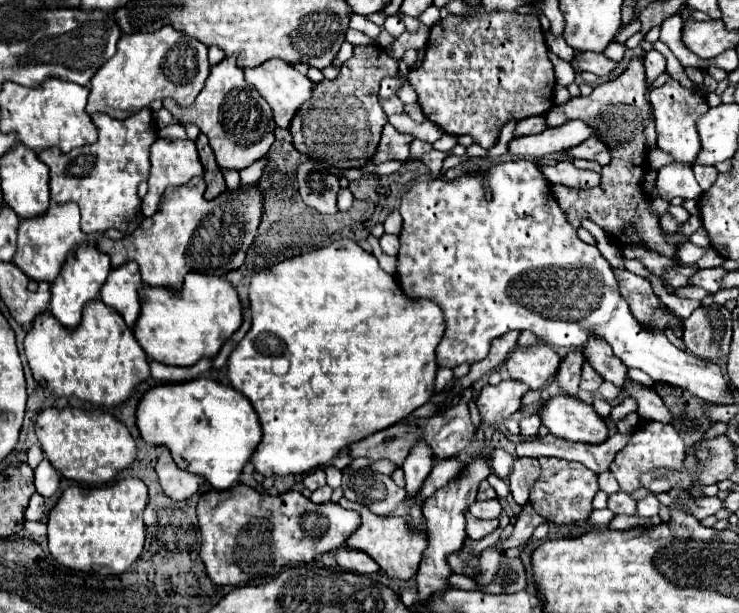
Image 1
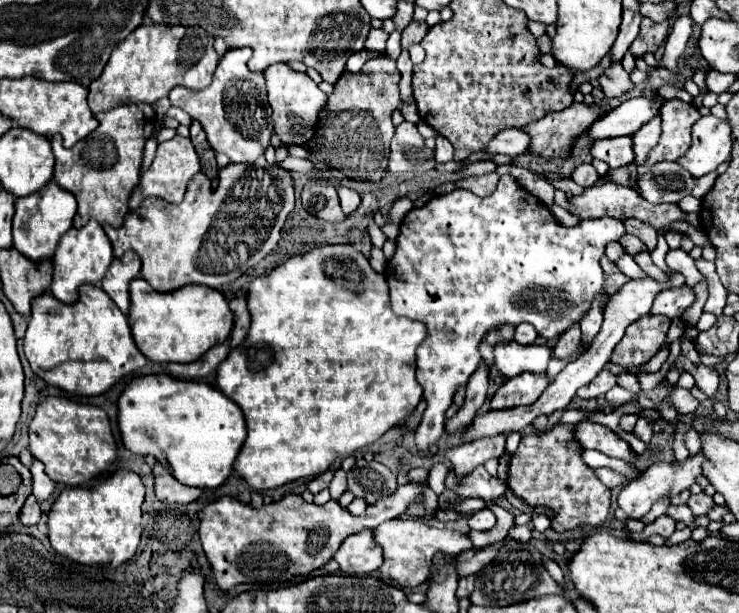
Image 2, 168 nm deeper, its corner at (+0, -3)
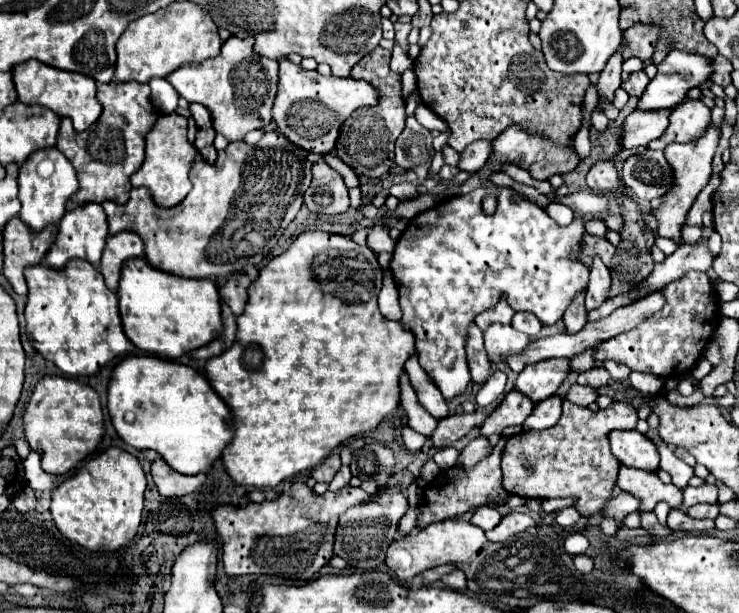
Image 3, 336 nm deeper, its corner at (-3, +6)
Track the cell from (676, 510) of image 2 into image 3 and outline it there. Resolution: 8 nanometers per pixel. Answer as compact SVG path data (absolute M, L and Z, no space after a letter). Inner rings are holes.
M620 466L618 472L618 486L640 498L640 510L652 510L658 502L666 502L670 508L680 508L682 506L682 490L676 488L674 484L664 484L656 474L644 472L644 470L634 470Z

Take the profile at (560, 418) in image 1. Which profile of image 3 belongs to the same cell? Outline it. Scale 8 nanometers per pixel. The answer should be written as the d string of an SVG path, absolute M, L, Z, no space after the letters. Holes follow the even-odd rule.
M614 430L608 438L612 454L620 460L622 466L658 472L658 450L644 434L640 434L638 430Z

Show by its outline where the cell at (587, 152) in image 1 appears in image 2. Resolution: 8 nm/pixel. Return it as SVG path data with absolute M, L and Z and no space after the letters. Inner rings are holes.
M617 137L617 139L595 141L593 147L591 147L591 155L595 159L605 161L611 169L629 165L629 163L633 163L633 143L631 143L631 137Z

